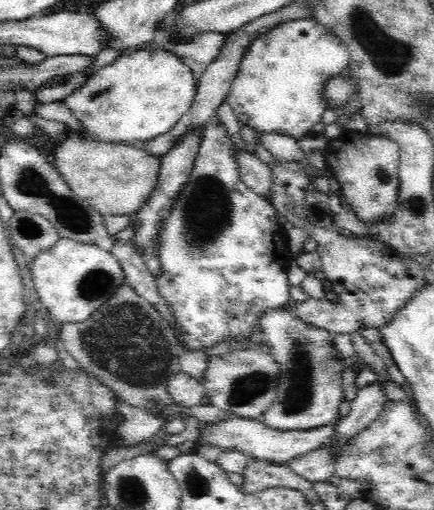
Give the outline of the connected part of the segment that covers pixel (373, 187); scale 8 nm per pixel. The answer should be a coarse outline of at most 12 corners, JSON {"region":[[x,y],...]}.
{"region":[[329,141],[328,172],[367,224],[399,212],[399,145]]}

